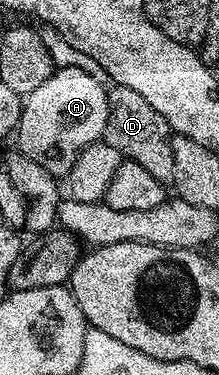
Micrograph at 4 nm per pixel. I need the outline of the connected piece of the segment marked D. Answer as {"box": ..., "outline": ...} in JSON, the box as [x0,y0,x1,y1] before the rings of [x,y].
{"box":[103,85,173,186],"outline":[[[115,85],[108,92],[109,99],[109,119],[103,132],[103,137],[112,145],[117,147],[117,151],[122,153],[126,160],[133,163],[141,163],[153,179],[157,179],[163,186],[170,186],[173,182],[173,151],[171,150],[171,139],[173,130],[169,123],[137,91],[129,91],[129,87]]]}

